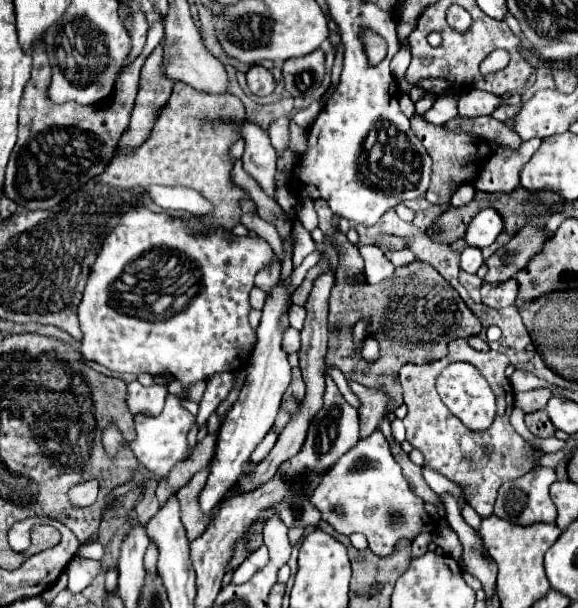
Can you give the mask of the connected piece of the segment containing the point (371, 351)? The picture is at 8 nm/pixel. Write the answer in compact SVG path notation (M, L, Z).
M368 335L368 339L362 345L362 353L360 355L368 363L376 363L378 361L378 357L380 357L380 343L376 341L374 335Z

